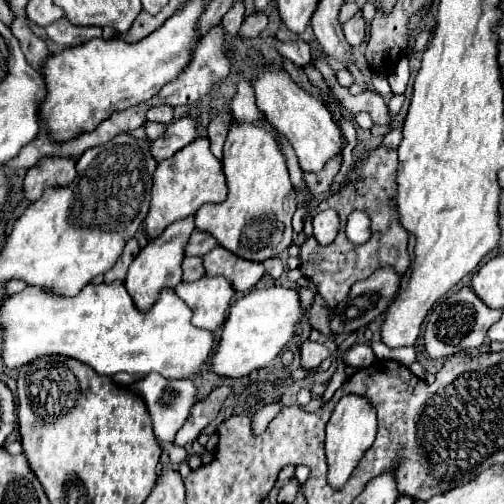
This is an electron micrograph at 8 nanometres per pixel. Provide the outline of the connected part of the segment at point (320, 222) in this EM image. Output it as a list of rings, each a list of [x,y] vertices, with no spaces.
[[[335,210],[317,212],[313,218],[313,236],[319,244],[333,242],[339,232],[339,214]]]

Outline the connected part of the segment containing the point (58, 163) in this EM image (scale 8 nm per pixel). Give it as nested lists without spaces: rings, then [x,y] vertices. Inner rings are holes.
[[[45,158],[37,168],[31,168],[25,176],[23,194],[29,202],[41,198],[45,188],[69,186],[75,178],[75,160],[73,158]]]

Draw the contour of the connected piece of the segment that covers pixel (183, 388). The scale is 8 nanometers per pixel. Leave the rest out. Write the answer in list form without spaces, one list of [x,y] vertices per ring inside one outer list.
[[[147,374],[145,378],[127,386],[127,390],[137,392],[137,396],[141,396],[145,400],[145,406],[147,406],[151,420],[153,420],[153,430],[155,430],[157,440],[173,442],[177,430],[185,424],[187,414],[189,414],[191,406],[195,404],[193,382],[191,380],[167,380],[167,378],[161,378],[161,374]]]

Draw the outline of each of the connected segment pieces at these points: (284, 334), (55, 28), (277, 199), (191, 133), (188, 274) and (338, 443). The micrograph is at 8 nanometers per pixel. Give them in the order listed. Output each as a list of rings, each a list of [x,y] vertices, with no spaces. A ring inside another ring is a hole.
[[[269,286],[261,290],[251,290],[243,298],[235,300],[229,308],[229,316],[223,324],[217,348],[207,360],[213,374],[221,378],[243,378],[255,368],[269,366],[279,354],[279,350],[295,336],[301,322],[305,322],[305,310],[301,308],[299,294],[295,288]]]
[[[61,18],[57,20],[55,24],[47,26],[47,36],[63,46],[63,48],[71,48],[71,46],[79,46],[83,42],[89,42],[93,38],[99,38],[101,36],[101,28],[97,26],[89,26],[89,28],[81,28],[81,26],[73,26],[71,22],[67,22],[67,18]]]
[[[269,122],[265,124],[241,124],[233,126],[229,130],[229,136],[223,146],[223,172],[227,178],[229,186],[229,196],[221,204],[205,204],[201,206],[195,216],[195,228],[201,232],[211,234],[219,246],[227,248],[229,252],[251,260],[251,262],[263,262],[267,258],[279,256],[283,250],[287,250],[293,242],[293,228],[291,228],[291,218],[295,214],[295,188],[289,180],[285,156],[281,154],[277,140],[275,140],[275,130]]]
[[[189,116],[179,118],[177,122],[171,122],[165,126],[163,136],[149,142],[149,150],[157,162],[171,158],[175,152],[179,152],[183,146],[193,142],[197,138],[197,122]]]
[[[185,258],[183,260],[183,282],[195,282],[199,280],[201,276],[205,276],[205,270],[203,270],[203,264],[201,264],[201,258]]]
[[[353,394],[343,396],[335,406],[335,412],[327,424],[327,442],[325,442],[325,452],[329,460],[329,484],[333,488],[341,488],[349,480],[351,472],[355,470],[365,450],[373,444],[375,436],[377,436],[377,418],[373,406],[361,396]]]

